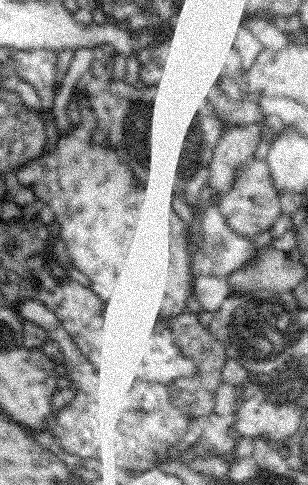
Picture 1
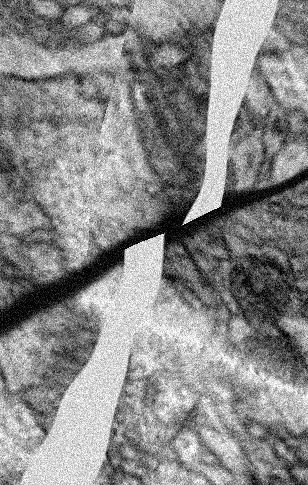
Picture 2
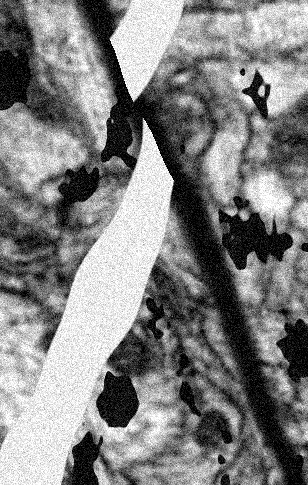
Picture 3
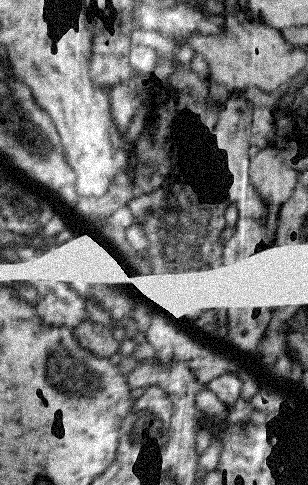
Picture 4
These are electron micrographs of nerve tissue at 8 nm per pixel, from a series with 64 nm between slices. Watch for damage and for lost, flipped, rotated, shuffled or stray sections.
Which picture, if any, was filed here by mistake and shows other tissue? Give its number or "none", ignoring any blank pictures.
none

